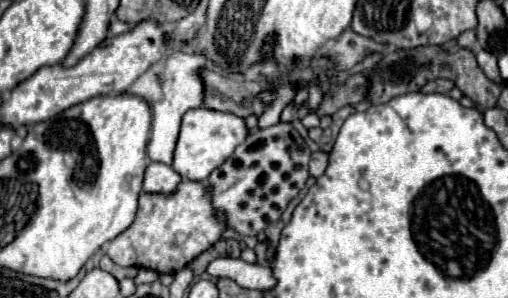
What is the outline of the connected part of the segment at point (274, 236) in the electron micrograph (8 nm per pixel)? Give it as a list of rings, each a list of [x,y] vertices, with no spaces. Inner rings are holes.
[[[290,204],[290,206],[288,206],[288,210],[282,214],[282,218],[280,218],[276,224],[268,226],[268,230],[266,230],[266,238],[272,242],[272,248],[276,248],[276,246],[278,246],[278,240],[280,240],[280,232],[282,232],[282,230],[284,230],[284,226],[290,222],[294,206],[296,206],[296,204]]]

